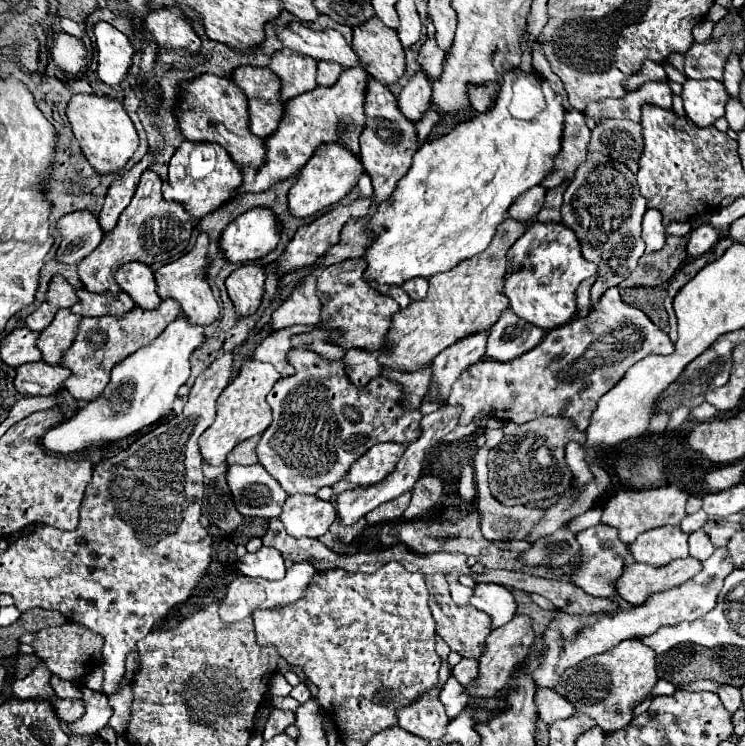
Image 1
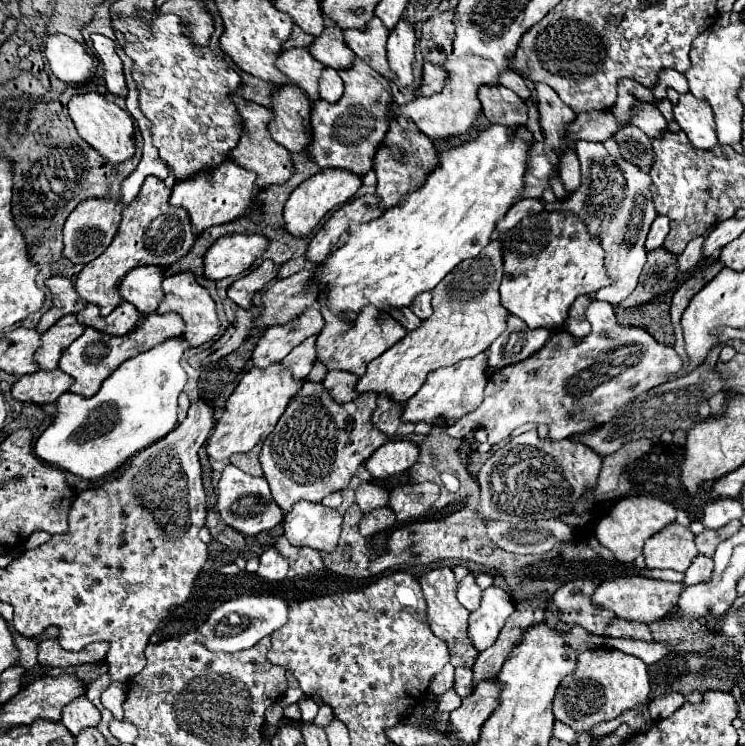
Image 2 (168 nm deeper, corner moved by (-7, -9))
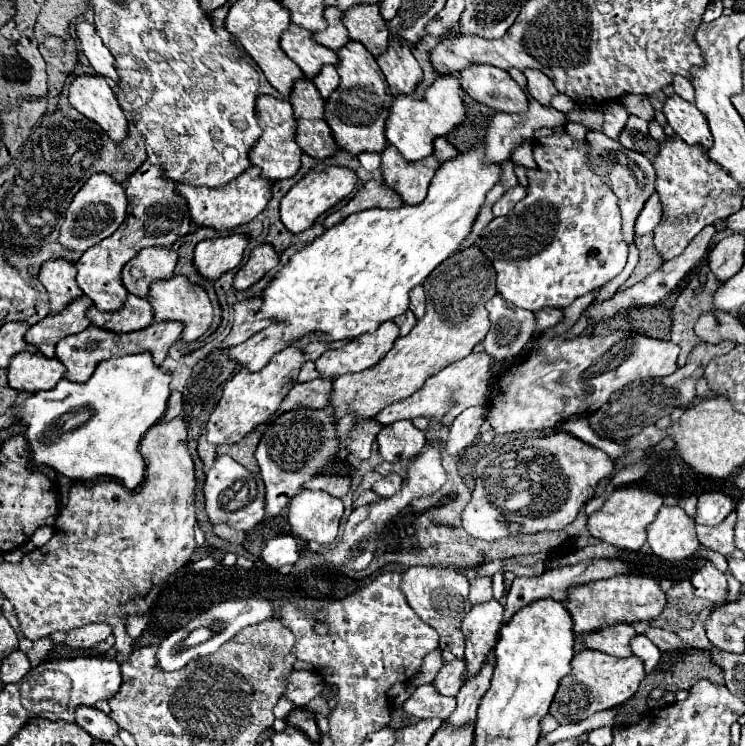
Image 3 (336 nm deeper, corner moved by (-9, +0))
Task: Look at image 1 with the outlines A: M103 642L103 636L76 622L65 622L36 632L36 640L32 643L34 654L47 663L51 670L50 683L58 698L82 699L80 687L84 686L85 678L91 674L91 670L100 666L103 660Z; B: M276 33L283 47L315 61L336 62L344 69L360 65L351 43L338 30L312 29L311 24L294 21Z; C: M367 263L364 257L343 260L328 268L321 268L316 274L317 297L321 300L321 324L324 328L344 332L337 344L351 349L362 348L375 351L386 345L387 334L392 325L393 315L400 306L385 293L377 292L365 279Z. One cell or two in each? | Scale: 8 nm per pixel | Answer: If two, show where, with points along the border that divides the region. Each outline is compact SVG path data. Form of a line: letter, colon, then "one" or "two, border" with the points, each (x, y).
A: two, border (52, 674), (54, 673), (79, 687)
B: one
C: one

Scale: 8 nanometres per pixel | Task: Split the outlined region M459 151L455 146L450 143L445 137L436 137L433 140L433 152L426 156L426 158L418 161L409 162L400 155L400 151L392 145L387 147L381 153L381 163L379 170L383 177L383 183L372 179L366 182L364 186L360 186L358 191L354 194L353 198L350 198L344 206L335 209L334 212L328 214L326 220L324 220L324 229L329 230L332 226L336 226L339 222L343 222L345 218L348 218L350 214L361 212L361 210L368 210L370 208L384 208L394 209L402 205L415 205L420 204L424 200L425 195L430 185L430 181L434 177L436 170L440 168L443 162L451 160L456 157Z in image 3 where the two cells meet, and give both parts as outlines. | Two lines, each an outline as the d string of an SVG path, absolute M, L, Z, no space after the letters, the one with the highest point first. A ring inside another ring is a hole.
M436 137L436 139L433 140L432 154L429 154L422 160L413 162L405 160L396 147L387 145L381 153L381 163L379 166L381 176L384 179L383 184L391 188L391 190L395 190L395 192L399 194L400 199L403 200L404 205L420 204L420 202L424 200L425 195L427 195L430 181L432 181L436 170L440 168L443 162L451 160L451 158L456 157L457 154L459 154L457 148L445 137Z
M372 179L366 182L364 186L360 186L358 191L350 198L344 206L335 209L334 212L328 214L324 220L324 229L329 230L332 226L336 226L339 222L343 222L350 214L368 210L370 208L394 209L404 205L395 190L391 190L385 184Z

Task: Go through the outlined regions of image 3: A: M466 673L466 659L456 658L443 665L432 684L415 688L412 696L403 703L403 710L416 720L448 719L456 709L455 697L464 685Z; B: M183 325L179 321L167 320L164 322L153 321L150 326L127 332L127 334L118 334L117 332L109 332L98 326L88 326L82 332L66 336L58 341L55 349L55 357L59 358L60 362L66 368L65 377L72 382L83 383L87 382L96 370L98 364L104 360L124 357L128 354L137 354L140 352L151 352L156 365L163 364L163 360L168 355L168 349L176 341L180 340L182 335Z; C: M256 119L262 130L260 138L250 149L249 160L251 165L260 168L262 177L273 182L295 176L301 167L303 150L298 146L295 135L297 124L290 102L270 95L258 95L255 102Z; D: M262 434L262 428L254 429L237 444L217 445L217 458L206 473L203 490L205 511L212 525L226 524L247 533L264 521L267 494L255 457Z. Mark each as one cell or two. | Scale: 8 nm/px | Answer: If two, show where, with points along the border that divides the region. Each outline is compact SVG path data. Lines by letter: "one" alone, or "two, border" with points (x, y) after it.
A: two, border (433, 682), (438, 691), (454, 697)
B: one
C: one
D: two, border (217, 455), (229, 455), (249, 471), (258, 473)

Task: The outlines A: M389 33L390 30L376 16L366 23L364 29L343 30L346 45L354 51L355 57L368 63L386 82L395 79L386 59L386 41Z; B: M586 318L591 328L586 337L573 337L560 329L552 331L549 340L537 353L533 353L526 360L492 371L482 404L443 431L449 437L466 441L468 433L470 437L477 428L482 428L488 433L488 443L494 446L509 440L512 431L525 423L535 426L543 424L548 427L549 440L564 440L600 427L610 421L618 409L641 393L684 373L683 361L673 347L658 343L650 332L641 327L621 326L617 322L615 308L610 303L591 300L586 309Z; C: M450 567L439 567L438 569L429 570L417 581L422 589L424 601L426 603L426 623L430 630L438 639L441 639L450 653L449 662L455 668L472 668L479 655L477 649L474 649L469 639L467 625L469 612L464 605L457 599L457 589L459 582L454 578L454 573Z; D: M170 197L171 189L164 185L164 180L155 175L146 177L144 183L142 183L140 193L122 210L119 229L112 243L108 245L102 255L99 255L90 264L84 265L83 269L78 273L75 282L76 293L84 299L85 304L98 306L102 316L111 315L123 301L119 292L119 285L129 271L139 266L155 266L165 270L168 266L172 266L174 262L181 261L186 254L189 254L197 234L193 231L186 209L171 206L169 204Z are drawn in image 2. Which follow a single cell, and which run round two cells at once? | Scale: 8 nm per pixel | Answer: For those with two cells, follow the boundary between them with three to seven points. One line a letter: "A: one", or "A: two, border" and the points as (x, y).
A: one
B: one
C: one
D: one

